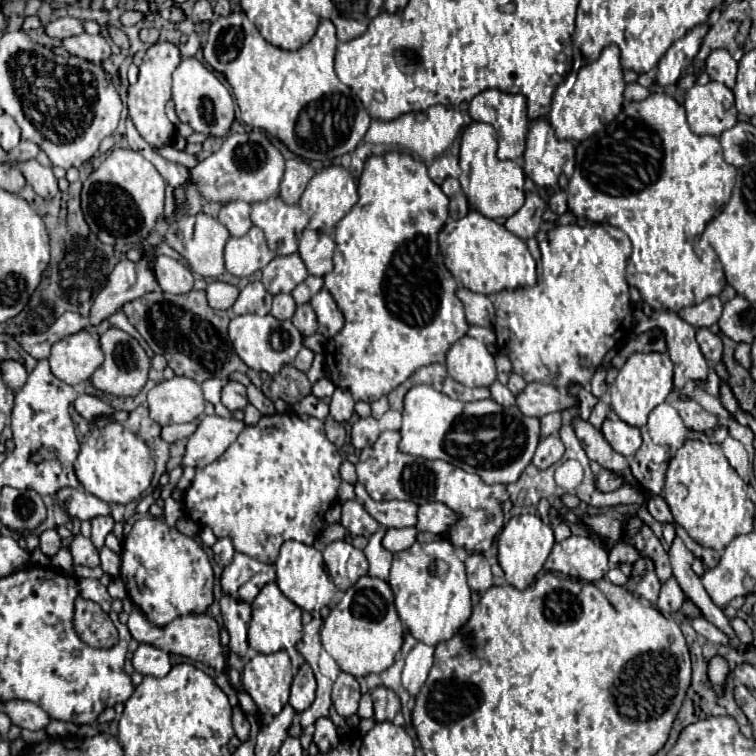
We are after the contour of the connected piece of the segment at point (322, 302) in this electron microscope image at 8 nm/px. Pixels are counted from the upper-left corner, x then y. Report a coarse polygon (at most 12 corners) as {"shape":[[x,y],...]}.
{"shape":[[328,289],[310,305],[318,331],[332,339],[344,327],[344,315]]}

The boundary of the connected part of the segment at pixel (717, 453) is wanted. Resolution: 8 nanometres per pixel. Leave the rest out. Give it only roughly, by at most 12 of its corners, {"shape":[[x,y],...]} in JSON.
{"shape":[[686,441],[664,501],[700,545],[754,527],[746,483],[718,443]]}

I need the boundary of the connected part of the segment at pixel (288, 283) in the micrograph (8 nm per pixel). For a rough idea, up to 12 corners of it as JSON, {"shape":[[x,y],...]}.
{"shape":[[298,253],[274,257],[262,269],[272,295],[290,293],[306,277]]}

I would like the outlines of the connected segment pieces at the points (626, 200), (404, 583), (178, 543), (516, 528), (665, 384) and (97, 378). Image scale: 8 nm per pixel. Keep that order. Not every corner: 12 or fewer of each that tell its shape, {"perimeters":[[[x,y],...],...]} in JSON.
{"perimeters":[[[666,93],[576,147],[568,209],[676,313],[736,167]],[[448,541],[394,553],[388,583],[416,641],[470,619],[466,567]],[[154,517],[124,539],[120,577],[156,627],[212,603],[202,545]],[[512,517],[498,561],[516,589],[532,585],[554,547],[540,517]],[[634,353],[610,387],[612,409],[644,427],[674,389],[666,353]],[[122,329],[100,335],[104,363],[92,385],[116,397],[136,395],[150,359]]]}

